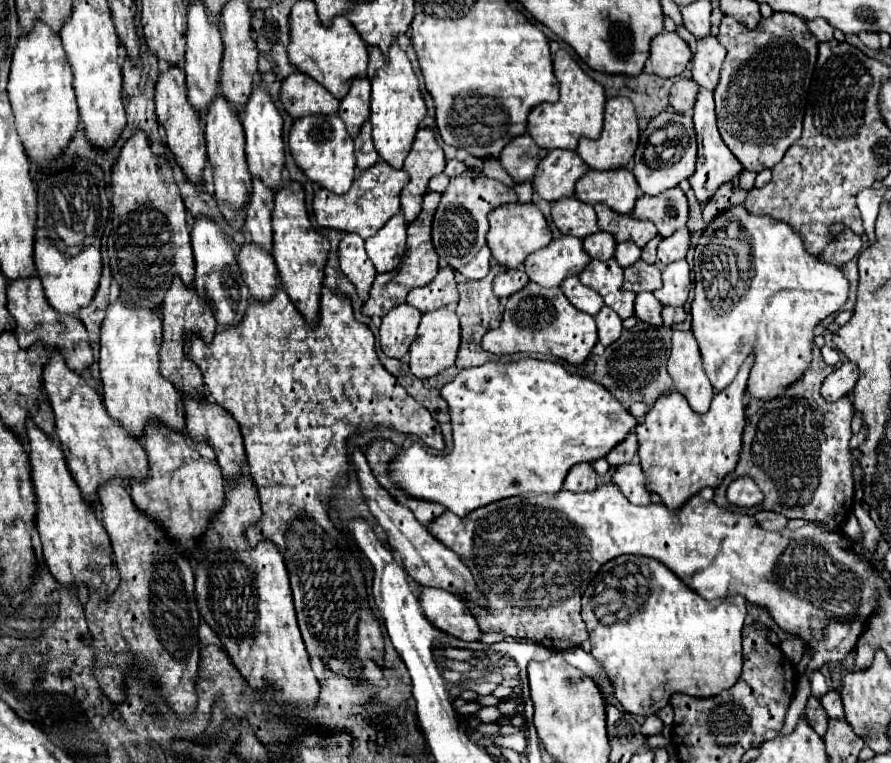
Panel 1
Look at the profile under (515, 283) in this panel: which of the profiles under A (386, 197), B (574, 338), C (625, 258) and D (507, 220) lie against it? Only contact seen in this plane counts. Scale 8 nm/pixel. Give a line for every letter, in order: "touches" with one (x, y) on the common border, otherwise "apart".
A: apart
B: touches (518, 289)
C: apart
D: touches (513, 268)

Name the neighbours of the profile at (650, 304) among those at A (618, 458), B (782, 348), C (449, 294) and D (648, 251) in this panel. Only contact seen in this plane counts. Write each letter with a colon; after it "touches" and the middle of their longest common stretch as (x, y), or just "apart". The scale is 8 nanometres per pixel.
A: apart
B: apart
C: apart
D: apart

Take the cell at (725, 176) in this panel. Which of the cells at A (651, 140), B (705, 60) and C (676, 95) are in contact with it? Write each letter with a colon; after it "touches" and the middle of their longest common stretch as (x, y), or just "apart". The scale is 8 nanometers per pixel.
A: touches (696, 145)
B: touches (706, 89)
C: touches (696, 100)

